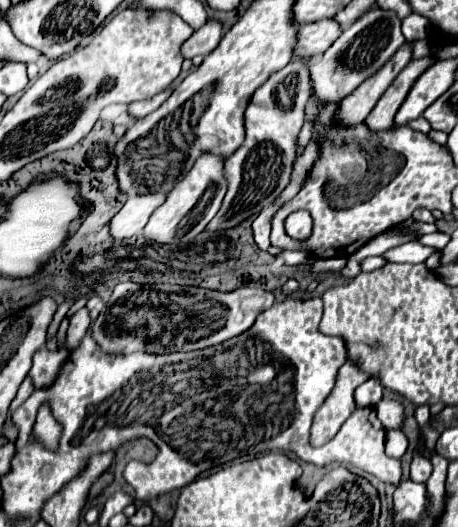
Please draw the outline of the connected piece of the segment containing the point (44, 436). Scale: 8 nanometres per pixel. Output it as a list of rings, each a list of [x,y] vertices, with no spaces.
[[[44,402],[34,422],[34,438],[38,438],[38,442],[44,444],[48,450],[56,452],[60,444],[60,436],[62,436],[62,424],[54,418],[50,404]]]

